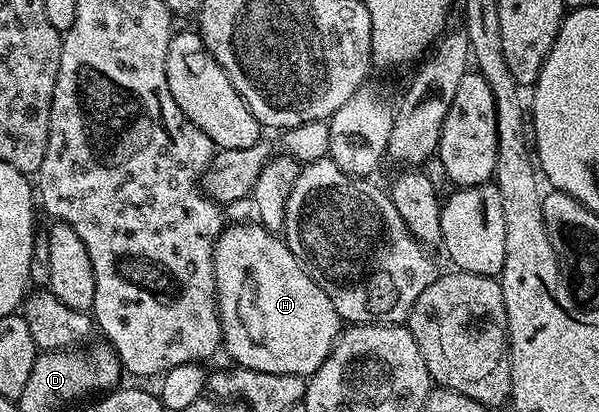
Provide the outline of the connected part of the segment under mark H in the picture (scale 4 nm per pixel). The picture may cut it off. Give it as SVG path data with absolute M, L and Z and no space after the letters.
M251 223L225 227L216 238L212 255L223 351L228 351L232 355L231 363L241 368L258 370L262 374L298 374L311 378L336 345L342 331L340 315L338 310L334 310L334 302L326 298L326 290L314 282L283 239L268 231L263 224Z

